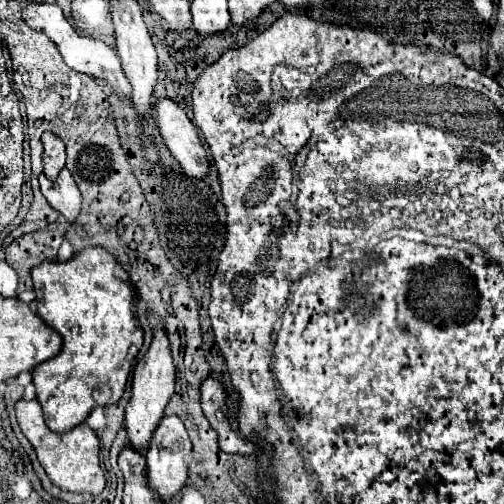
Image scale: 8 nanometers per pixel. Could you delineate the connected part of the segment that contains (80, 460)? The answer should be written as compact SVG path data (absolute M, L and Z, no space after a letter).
M19 400L15 404L15 412L17 412L17 420L23 434L33 444L41 466L45 468L49 480L55 486L59 486L61 490L77 492L77 494L87 492L91 496L99 496L103 492L103 470L99 464L99 438L85 422L69 432L57 434L47 428L43 420L41 404L37 400Z

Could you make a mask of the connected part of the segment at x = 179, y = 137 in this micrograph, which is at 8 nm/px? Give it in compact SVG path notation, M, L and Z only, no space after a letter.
M165 98L151 108L151 118L159 128L167 148L181 164L183 172L197 180L205 180L209 176L211 164L207 160L207 152L201 144L199 132L187 118L185 110Z

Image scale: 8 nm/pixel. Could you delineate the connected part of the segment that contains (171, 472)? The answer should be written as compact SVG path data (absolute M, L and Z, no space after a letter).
M171 412L165 414L153 436L151 436L151 442L149 442L149 448L145 452L145 458L147 458L147 474L149 474L149 486L153 490L159 492L161 498L167 498L167 496L173 496L177 494L179 490L183 490L183 486L187 484L187 464L185 464L185 456L191 454L191 442L189 442L189 436L187 436L187 430L181 422L179 416L173 416Z

